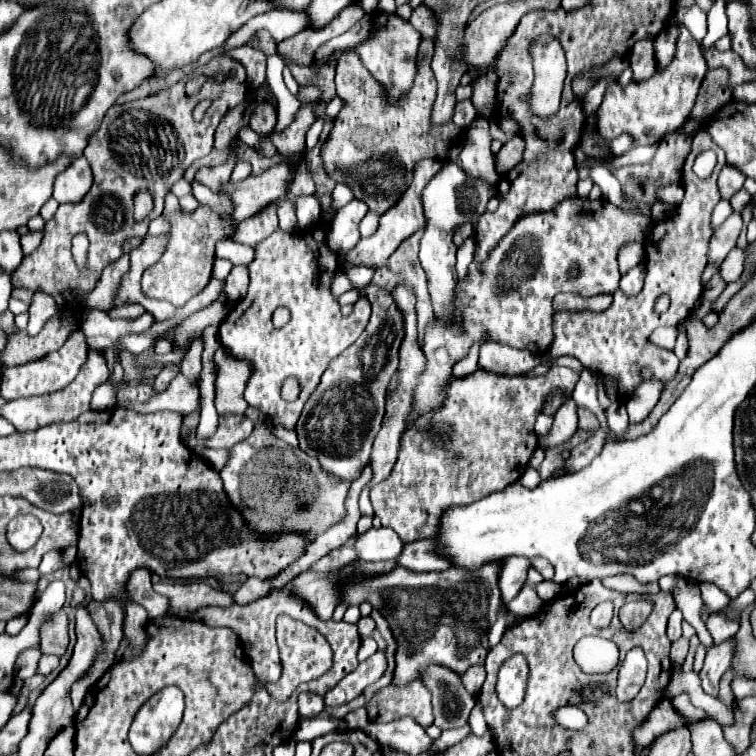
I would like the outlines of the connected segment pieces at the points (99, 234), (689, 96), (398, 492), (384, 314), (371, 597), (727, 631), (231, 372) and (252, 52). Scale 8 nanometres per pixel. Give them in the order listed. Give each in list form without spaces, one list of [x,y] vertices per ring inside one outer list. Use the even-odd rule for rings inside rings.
[[[199,67],[189,77],[181,79],[173,87],[161,89],[157,95],[137,99],[123,105],[113,105],[97,133],[89,137],[89,145],[83,155],[93,169],[93,187],[79,203],[59,205],[55,217],[45,225],[43,243],[31,255],[23,257],[21,265],[11,273],[11,285],[27,287],[31,291],[43,291],[57,299],[59,293],[69,293],[69,307],[79,307],[77,295],[87,293],[85,281],[97,281],[103,267],[117,261],[123,255],[123,245],[133,237],[145,237],[151,219],[163,213],[163,197],[171,185],[183,177],[185,169],[199,157],[205,157],[213,149],[213,133],[219,119],[227,109],[235,107],[247,91],[243,69],[229,75],[225,81],[211,77],[211,67]],[[195,75],[205,75],[207,81],[195,97],[185,95],[185,83]],[[203,99],[211,101],[201,123],[195,123],[191,111]],[[137,191],[149,191],[155,197],[155,211],[141,223],[133,221],[133,195]],[[77,233],[89,237],[89,271],[77,271],[71,257],[71,239]]]
[[[675,23],[675,27],[679,29],[679,37],[671,65],[667,65],[663,71],[657,71],[647,81],[641,83],[631,81],[625,89],[621,89],[617,83],[607,87],[603,103],[599,107],[599,121],[597,121],[597,131],[605,139],[615,139],[623,131],[627,131],[637,139],[637,143],[653,143],[663,139],[665,133],[675,131],[689,117],[701,81],[707,73],[707,63],[703,59],[701,45],[695,43],[691,33],[681,23]]]
[[[551,367],[539,377],[507,377],[477,369],[463,379],[453,379],[443,409],[429,413],[427,417],[419,417],[419,421],[401,437],[399,457],[391,475],[381,481],[377,489],[371,489],[371,503],[375,515],[381,519],[381,525],[391,527],[401,541],[429,539],[435,535],[435,529],[439,527],[439,513],[443,513],[447,505],[469,505],[471,501],[505,489],[511,481],[517,481],[537,449],[533,425],[545,397],[557,387],[571,395],[577,381],[579,371],[567,367]]]
[[[371,285],[371,287],[367,287],[367,299],[371,301],[373,313],[371,313],[371,319],[369,319],[365,331],[361,333],[361,337],[351,347],[347,347],[329,365],[329,369],[325,371],[325,375],[321,379],[319,389],[315,389],[315,393],[305,403],[305,409],[303,409],[299,425],[297,425],[299,447],[305,453],[317,457],[319,463],[323,465],[323,469],[335,473],[337,477],[351,479],[351,481],[359,477],[363,465],[369,461],[373,439],[381,429],[385,393],[387,393],[391,377],[397,371],[397,367],[391,367],[391,359],[399,359],[397,351],[399,351],[399,341],[403,339],[403,317],[399,313],[399,307],[395,305],[395,301],[391,301],[389,291],[383,291],[383,289]]]
[[[499,561],[483,565],[471,573],[459,569],[411,573],[403,567],[365,577],[345,577],[337,585],[337,593],[343,605],[371,603],[387,619],[393,637],[397,641],[395,673],[391,685],[405,687],[421,677],[421,669],[429,665],[443,665],[459,675],[469,665],[483,665],[489,653],[489,629],[497,619],[497,607],[501,605],[501,593],[495,585]]]
[[[719,611],[719,613],[711,613],[709,615],[707,629],[713,635],[715,643],[721,643],[721,641],[725,641],[727,637],[731,637],[731,635],[735,635],[739,631],[739,623],[737,621],[729,621],[725,617],[725,613]]]
[[[224,347],[215,351],[214,360],[219,365],[215,383],[215,407],[219,415],[245,413],[249,405],[244,399],[244,391],[247,377],[251,375],[251,365],[247,361],[229,357]]]
[[[243,45],[243,47],[237,47],[233,51],[225,51],[225,55],[243,63],[243,67],[247,69],[247,83],[249,85],[257,85],[257,83],[265,81],[267,55],[263,51],[251,47],[251,45]]]

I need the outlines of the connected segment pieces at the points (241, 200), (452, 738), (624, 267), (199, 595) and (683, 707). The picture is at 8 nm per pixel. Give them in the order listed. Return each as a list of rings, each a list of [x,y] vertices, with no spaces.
[[[277,163],[275,167],[263,171],[257,177],[247,177],[239,185],[227,183],[225,193],[235,201],[235,223],[241,223],[249,215],[255,215],[263,205],[269,205],[283,195],[283,181],[287,181],[287,163]]]
[[[469,723],[463,725],[463,727],[459,727],[459,729],[447,729],[447,731],[443,731],[441,737],[433,743],[433,751],[443,751],[445,747],[451,747],[451,745],[459,743],[461,739],[465,739],[465,735],[469,735],[469,733],[471,733],[471,725],[469,725]]]
[[[627,243],[627,245],[623,245],[619,249],[619,255],[617,255],[621,275],[625,275],[629,269],[633,269],[639,263],[641,255],[643,255],[643,245],[641,243]]]
[[[161,581],[155,583],[153,589],[169,599],[169,613],[177,617],[189,617],[191,611],[197,611],[207,605],[227,607],[233,603],[233,597],[229,593],[217,591],[203,581],[195,581],[195,583]]]
[[[687,693],[677,695],[677,697],[673,699],[673,705],[675,705],[675,709],[677,709],[687,721],[699,721],[699,719],[705,719],[705,717],[707,717],[705,711],[699,711],[699,709],[695,709],[695,707],[691,705]]]

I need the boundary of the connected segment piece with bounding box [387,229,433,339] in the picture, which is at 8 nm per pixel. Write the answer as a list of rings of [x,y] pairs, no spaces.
[[[419,229],[411,237],[407,237],[399,245],[399,249],[389,257],[387,267],[395,275],[399,275],[399,277],[403,277],[403,279],[407,279],[415,285],[417,305],[419,305],[419,333],[421,333],[421,339],[423,339],[423,329],[433,315],[433,307],[431,307],[431,297],[427,295],[427,275],[423,273],[423,267],[421,267],[419,257],[417,257],[421,237],[423,237],[423,229]]]

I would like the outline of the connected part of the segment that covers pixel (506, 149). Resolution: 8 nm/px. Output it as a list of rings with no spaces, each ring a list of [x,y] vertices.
[[[513,137],[513,139],[507,141],[507,143],[501,147],[501,151],[495,155],[497,173],[507,173],[509,169],[513,169],[513,167],[521,161],[521,155],[523,155],[523,139]]]

